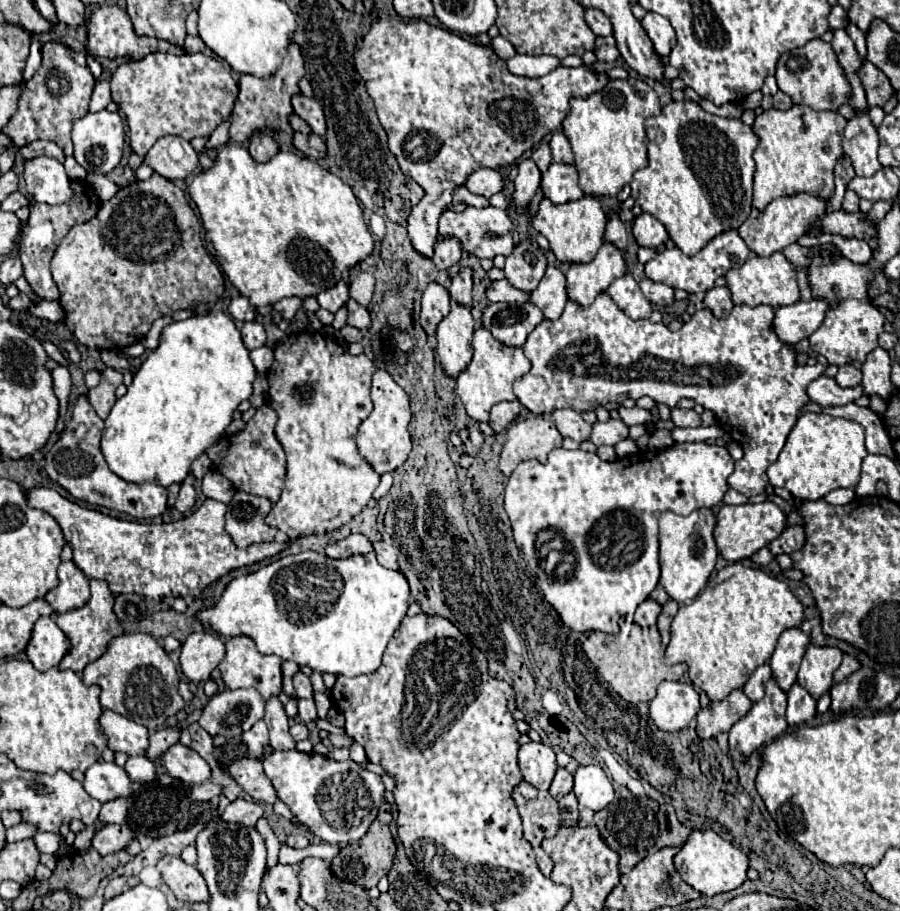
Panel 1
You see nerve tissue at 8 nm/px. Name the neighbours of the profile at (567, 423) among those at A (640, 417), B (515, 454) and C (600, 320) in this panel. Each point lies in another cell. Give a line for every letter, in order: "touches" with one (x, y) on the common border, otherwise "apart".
A: apart
B: touches (555, 426)
C: touches (565, 407)

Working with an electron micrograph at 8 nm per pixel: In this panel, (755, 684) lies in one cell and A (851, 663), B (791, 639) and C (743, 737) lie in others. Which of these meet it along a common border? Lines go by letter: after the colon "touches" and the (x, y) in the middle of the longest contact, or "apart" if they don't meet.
A: apart
B: touches (771, 668)
C: touches (764, 691)

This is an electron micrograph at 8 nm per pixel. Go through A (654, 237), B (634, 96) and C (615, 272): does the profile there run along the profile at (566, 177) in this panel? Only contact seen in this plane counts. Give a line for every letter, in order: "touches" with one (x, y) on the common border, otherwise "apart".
A: apart
B: touches (577, 179)
C: apart

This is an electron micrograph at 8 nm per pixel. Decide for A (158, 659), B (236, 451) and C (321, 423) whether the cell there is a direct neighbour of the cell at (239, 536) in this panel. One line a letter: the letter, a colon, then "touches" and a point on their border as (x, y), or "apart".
A: apart
B: touches (256, 495)
C: touches (266, 516)

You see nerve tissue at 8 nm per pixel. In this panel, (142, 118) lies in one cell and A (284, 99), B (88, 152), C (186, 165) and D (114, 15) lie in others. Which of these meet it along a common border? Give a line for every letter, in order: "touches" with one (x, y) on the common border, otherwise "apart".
A: touches (236, 98)
B: touches (125, 121)
C: touches (167, 135)
D: touches (157, 51)

